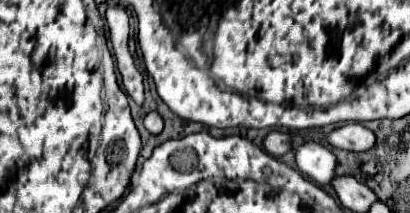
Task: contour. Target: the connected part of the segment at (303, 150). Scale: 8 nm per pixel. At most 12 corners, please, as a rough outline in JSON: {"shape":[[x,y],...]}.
{"shape":[[317,142],[295,150],[301,174],[317,184],[335,176],[335,156]]}

